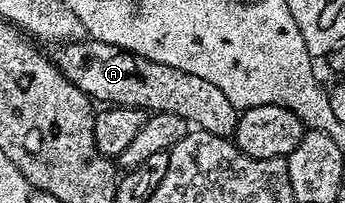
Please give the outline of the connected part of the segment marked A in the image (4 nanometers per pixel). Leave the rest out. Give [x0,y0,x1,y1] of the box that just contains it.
[50,36,238,138]

